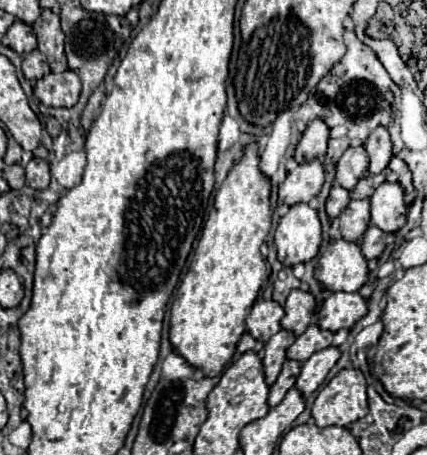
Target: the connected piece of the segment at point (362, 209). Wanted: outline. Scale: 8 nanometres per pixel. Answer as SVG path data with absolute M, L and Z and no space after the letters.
M350 200L346 210L338 216L344 240L358 242L370 224L370 200Z

